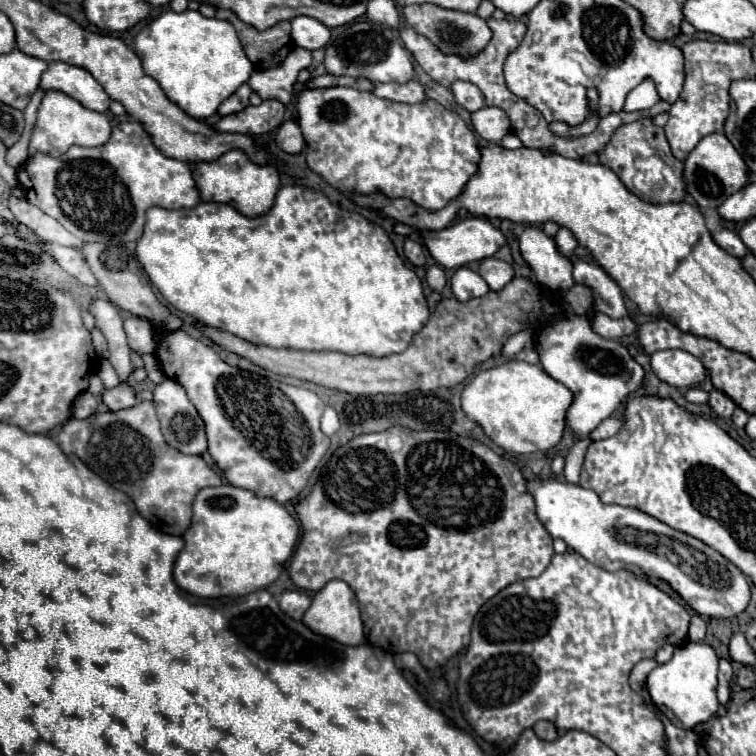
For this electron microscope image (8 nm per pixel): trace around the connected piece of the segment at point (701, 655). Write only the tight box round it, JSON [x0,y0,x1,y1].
[647,642,719,728]

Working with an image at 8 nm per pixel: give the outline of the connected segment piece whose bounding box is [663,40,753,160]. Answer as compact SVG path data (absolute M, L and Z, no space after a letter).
M691 40L683 44L681 50L685 56L685 84L675 104L671 104L669 120L663 128L677 160L685 160L687 152L691 152L691 148L695 148L703 136L723 132L729 112L729 86L733 76L747 76L753 68L751 50L739 42Z

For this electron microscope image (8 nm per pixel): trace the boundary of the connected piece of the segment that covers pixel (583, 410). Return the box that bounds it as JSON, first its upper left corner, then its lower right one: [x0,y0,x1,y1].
[535,314,643,440]

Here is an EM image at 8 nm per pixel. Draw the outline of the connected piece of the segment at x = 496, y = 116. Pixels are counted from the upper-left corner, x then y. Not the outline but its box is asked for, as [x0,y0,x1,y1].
[471,106,509,144]

